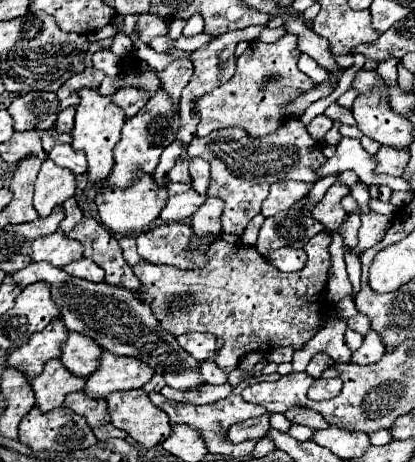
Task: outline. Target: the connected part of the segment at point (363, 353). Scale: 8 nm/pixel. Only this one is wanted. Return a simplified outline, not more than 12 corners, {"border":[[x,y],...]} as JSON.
{"border":[[375,331],[353,351],[351,363],[369,365],[385,355]]}

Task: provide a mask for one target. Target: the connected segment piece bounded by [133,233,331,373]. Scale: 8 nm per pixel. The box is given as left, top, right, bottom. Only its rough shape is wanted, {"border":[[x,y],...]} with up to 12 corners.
{"border":[[329,233],[275,269],[217,241],[203,271],[139,261],[163,329],[249,351],[299,349],[323,311]]}

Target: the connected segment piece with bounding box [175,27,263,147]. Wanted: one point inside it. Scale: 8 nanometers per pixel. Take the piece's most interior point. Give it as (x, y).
(214, 64)

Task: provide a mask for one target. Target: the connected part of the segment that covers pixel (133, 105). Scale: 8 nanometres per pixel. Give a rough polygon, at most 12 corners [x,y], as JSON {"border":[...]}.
{"border":[[119,89],[113,103],[133,117],[147,103],[141,89]]}

